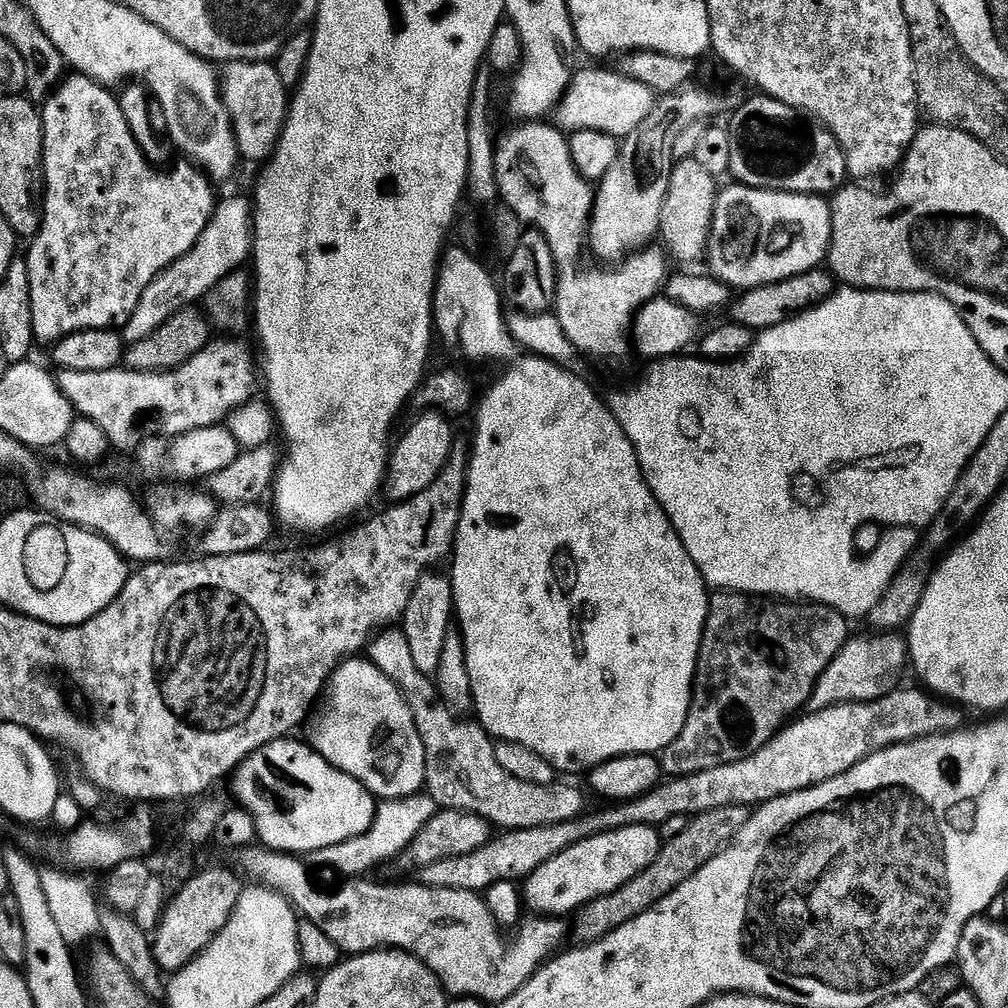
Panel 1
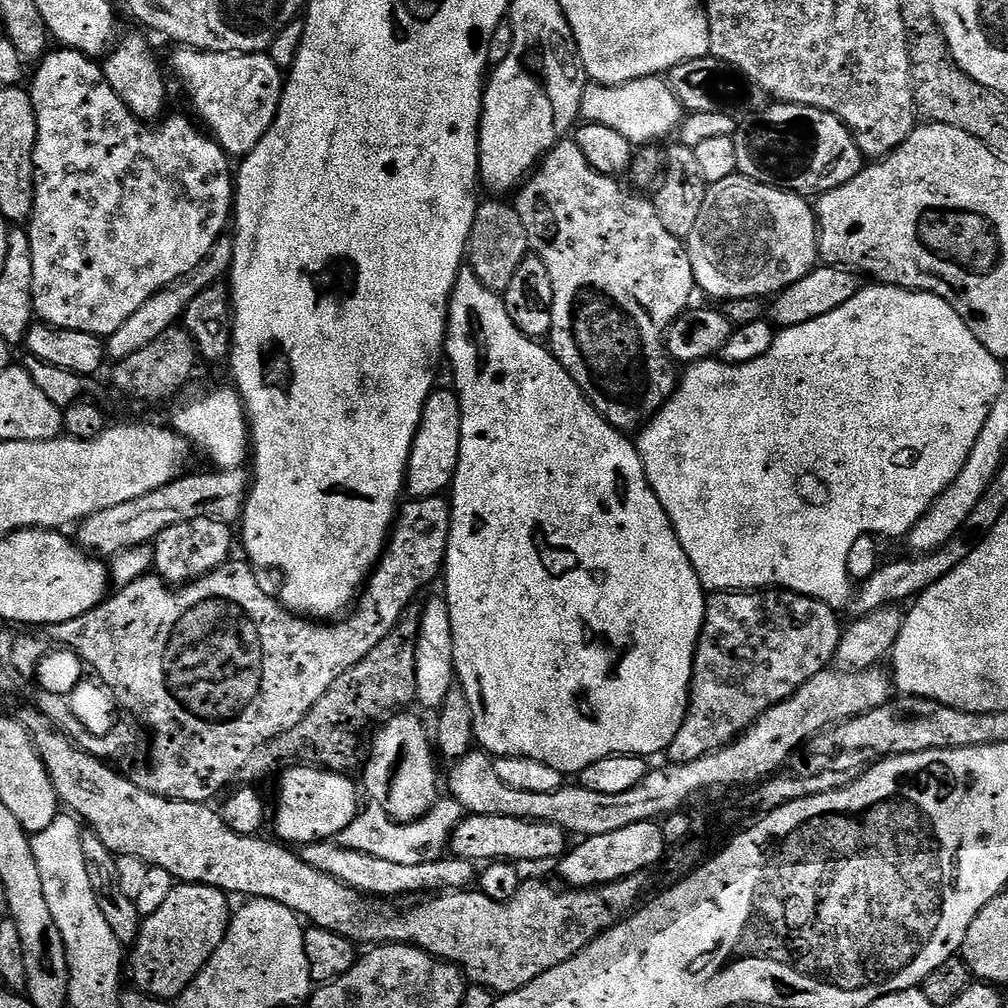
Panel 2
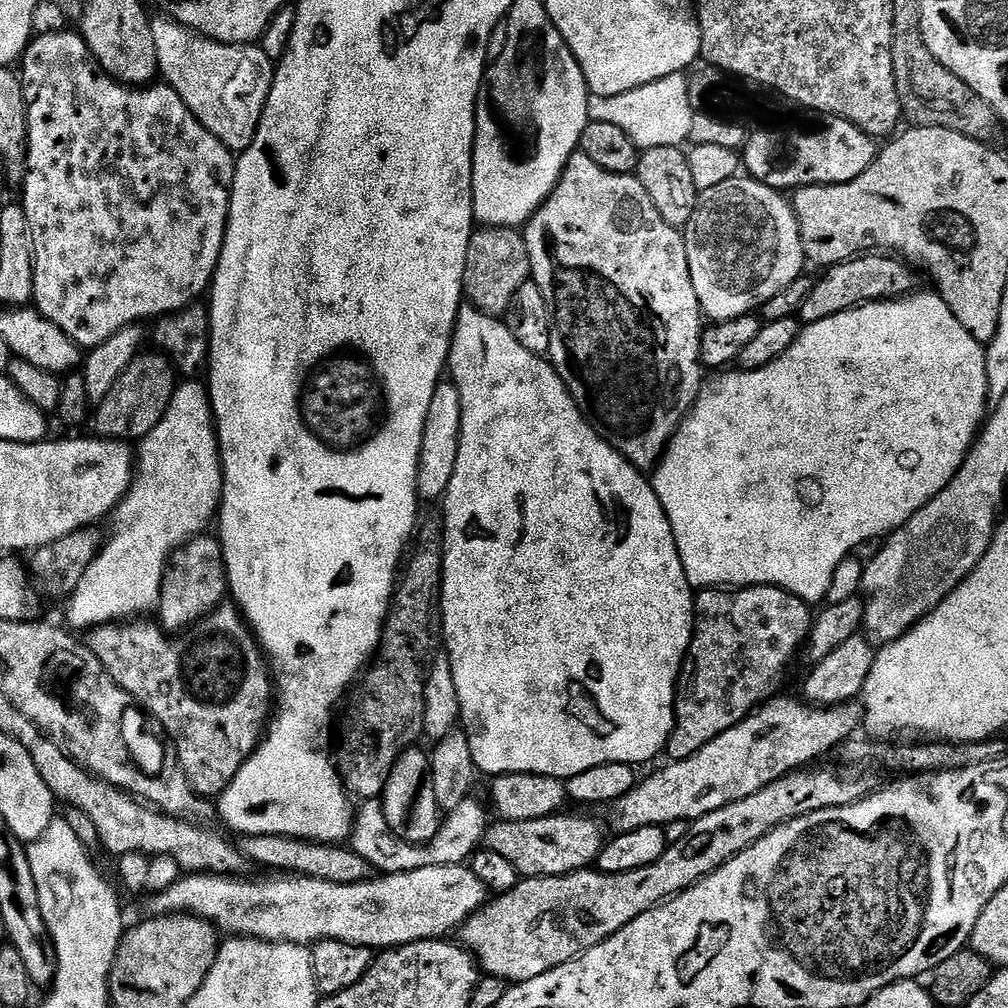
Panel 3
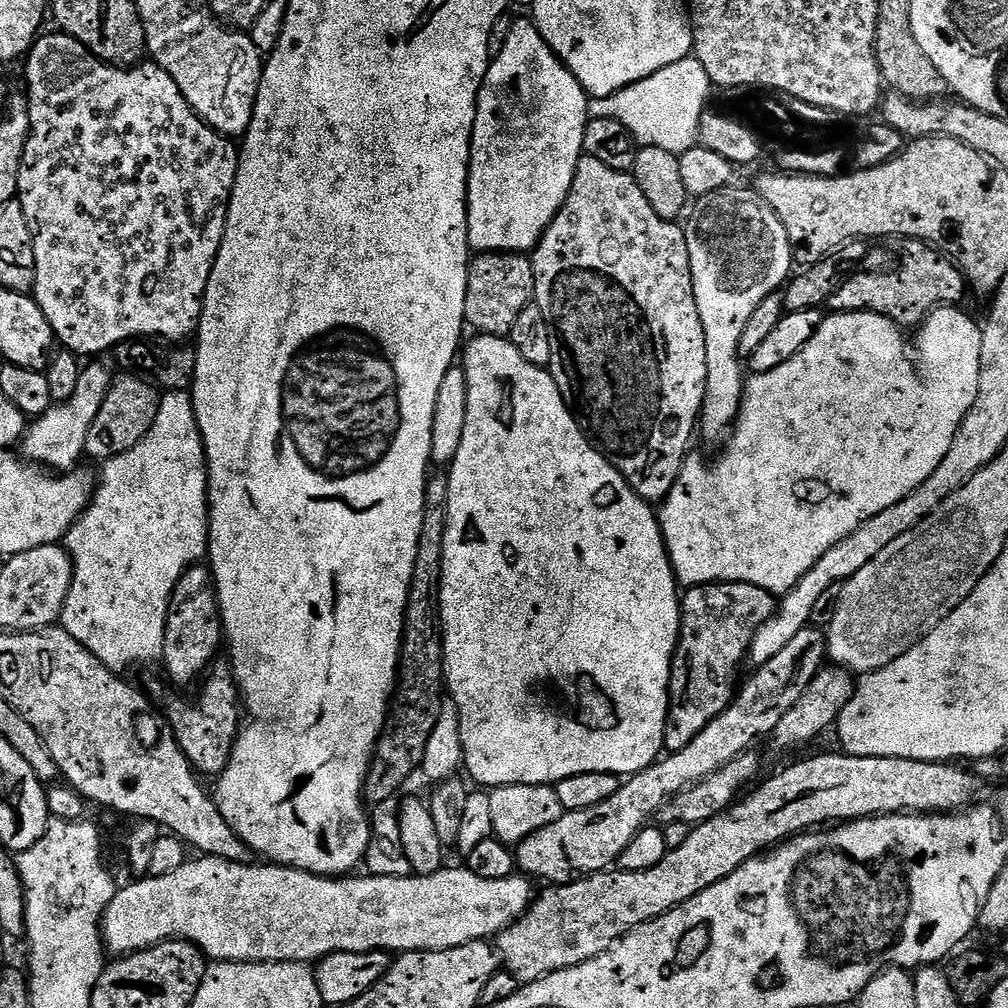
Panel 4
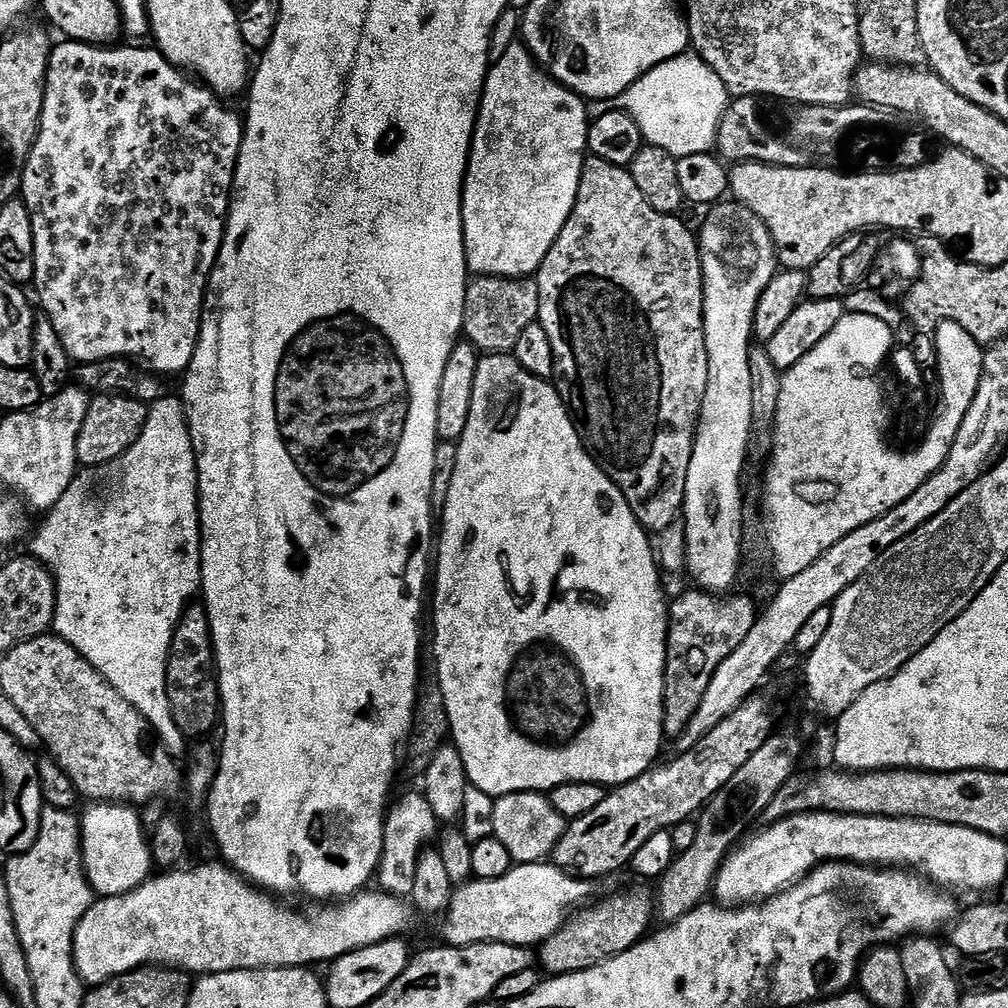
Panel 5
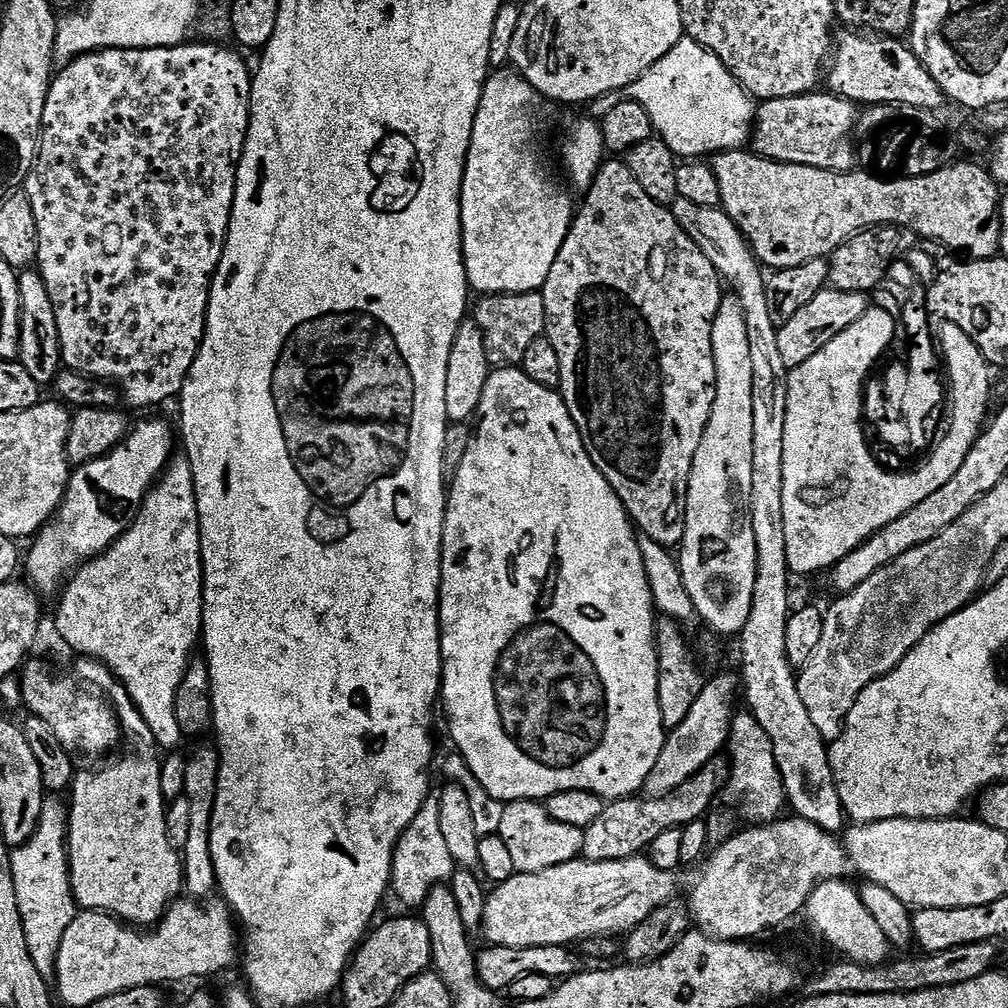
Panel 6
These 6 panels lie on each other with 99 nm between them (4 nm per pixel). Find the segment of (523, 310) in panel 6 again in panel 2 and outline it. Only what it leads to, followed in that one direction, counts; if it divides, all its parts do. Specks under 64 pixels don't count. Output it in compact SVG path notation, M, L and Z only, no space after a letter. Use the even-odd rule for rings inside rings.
M488 198L477 207L474 214L474 226L470 230L468 251L466 253L467 267L476 275L476 280L482 282L491 292L502 294L506 286L510 286L510 278L522 266L522 262L530 254L526 226L522 226L522 218L516 213L511 203L503 204L503 199Z

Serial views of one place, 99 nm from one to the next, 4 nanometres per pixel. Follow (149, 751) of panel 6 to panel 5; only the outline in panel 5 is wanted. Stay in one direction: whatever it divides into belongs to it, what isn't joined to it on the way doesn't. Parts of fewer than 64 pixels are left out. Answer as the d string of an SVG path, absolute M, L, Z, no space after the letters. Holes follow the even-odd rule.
M96 802L91 807L92 809L82 816L80 842L84 850L84 873L88 875L93 893L101 897L121 896L133 892L135 888L145 884L154 872L152 845L140 820L140 812L124 802Z

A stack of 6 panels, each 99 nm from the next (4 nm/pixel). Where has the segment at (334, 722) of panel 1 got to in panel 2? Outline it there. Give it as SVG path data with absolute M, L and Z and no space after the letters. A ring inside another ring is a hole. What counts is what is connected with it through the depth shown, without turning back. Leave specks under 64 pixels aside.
M393 714L375 729L377 732L372 740L372 753L369 756L367 753L362 768L362 788L366 796L368 791L367 799L386 810L391 820L398 824L411 824L413 820L422 819L435 806L438 793L436 764L432 761L434 744L429 729L428 732L424 729L418 717L404 715L408 714Z

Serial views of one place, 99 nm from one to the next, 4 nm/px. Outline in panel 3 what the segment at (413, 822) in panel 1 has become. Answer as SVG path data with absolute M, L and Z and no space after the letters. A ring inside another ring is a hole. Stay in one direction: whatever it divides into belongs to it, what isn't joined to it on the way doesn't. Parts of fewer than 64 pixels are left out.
M470 798L458 806L458 810L447 813L443 817L438 834L428 844L411 844L400 840L390 830L390 826L384 817L384 809L376 800L366 800L359 805L354 816L350 847L357 852L366 862L372 864L373 869L381 873L409 872L415 868L426 866L454 866L471 861L473 852L484 844L484 835L490 827L490 819L484 813L482 805L476 798Z

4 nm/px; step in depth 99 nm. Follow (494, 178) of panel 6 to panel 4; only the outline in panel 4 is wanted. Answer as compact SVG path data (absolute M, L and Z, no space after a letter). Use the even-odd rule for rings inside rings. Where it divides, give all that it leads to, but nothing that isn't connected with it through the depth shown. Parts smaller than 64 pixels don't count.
M531 18L513 19L510 34L506 34L506 46L502 46L502 54L491 57L488 73L480 87L478 102L476 103L476 117L472 131L472 161L468 167L468 247L473 253L482 252L518 252L531 253L536 243L542 238L550 222L558 214L558 210L566 202L570 194L570 186L574 182L576 167L580 157L584 155L584 135L590 119L588 115L588 101L590 97L584 87L570 74L570 70L554 54L554 50L542 38L536 21Z

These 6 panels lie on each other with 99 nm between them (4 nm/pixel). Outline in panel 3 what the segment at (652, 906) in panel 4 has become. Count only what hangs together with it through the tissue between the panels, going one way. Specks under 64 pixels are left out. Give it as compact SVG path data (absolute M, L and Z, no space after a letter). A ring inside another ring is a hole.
M816 766L811 770L797 770L792 772L788 776L782 777L780 780L776 780L770 786L766 786L762 790L758 790L758 794L750 794L750 798L742 798L738 802L730 802L730 806L722 806L722 810L714 810L702 818L691 821L687 835L683 836L678 842L669 844L666 851L662 854L662 858L658 858L658 862L650 862L650 866L642 866L642 870L630 870L629 872L623 872L622 874L610 874L609 872L602 872L599 870L585 870L582 872L571 872L565 876L523 877L510 889L509 892L501 892L495 898L489 899L483 908L479 908L465 924L460 925L458 929L459 943L472 953L481 973L503 980L509 985L521 984L530 978L538 978L538 974L546 974L551 970L551 968L557 968L571 960L577 960L579 956L583 956L586 950L590 950L594 946L598 946L606 938L610 938L615 934L615 932L622 930L622 926L626 926L630 922L634 922L634 918L638 918L642 914L646 914L646 910L657 908L659 904L664 904L667 900L671 900L672 897L676 896L679 892L685 892L687 888L694 886L702 878L706 878L711 872L721 868L726 862L730 862L730 858L734 858L738 854L742 854L742 850L746 850L750 846L754 846L754 842L758 842L758 838L762 838L766 834L770 834L770 830L774 830L778 826L782 826L794 818L802 818L806 814L814 814L814 810L841 808L847 804L852 804L854 801L867 796L868 793L873 791L878 784L878 781L875 780L877 777L872 774L857 774L852 770L835 770L836 772L831 772L828 768L820 767L821 766Z

